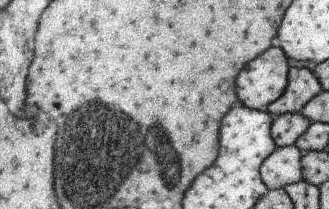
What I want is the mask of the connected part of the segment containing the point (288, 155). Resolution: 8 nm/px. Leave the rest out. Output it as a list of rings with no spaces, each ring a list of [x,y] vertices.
[[[275,147],[259,165],[259,177],[268,190],[283,188],[301,181],[300,159],[302,153],[295,147]]]

